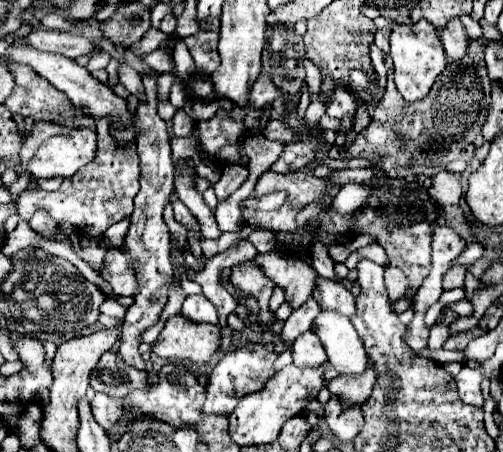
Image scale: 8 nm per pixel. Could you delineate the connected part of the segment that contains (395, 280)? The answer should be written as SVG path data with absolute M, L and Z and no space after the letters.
M386 266L384 272L384 282L386 282L386 290L388 290L388 298L390 300L402 300L406 296L408 290L408 278L404 276L404 272L396 266Z

